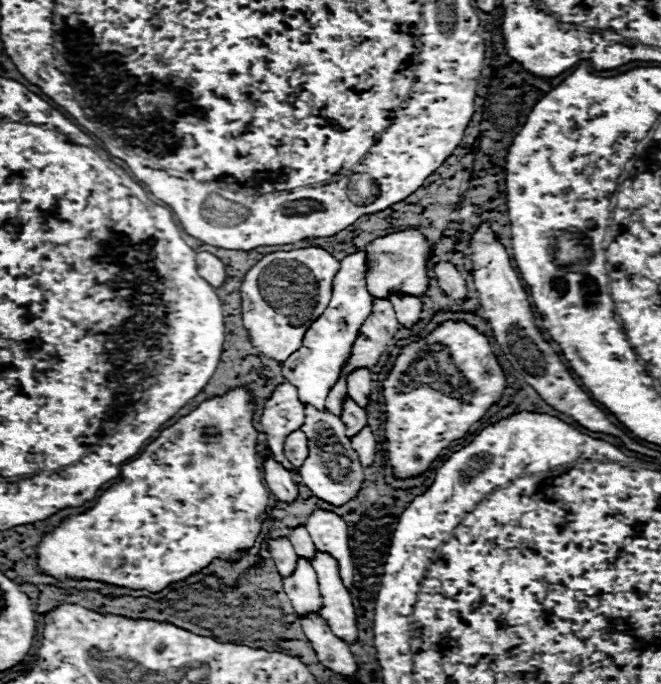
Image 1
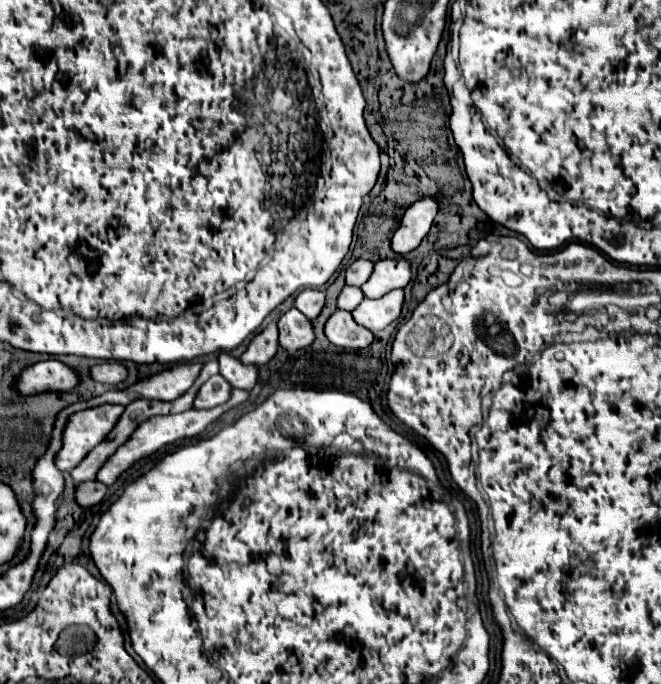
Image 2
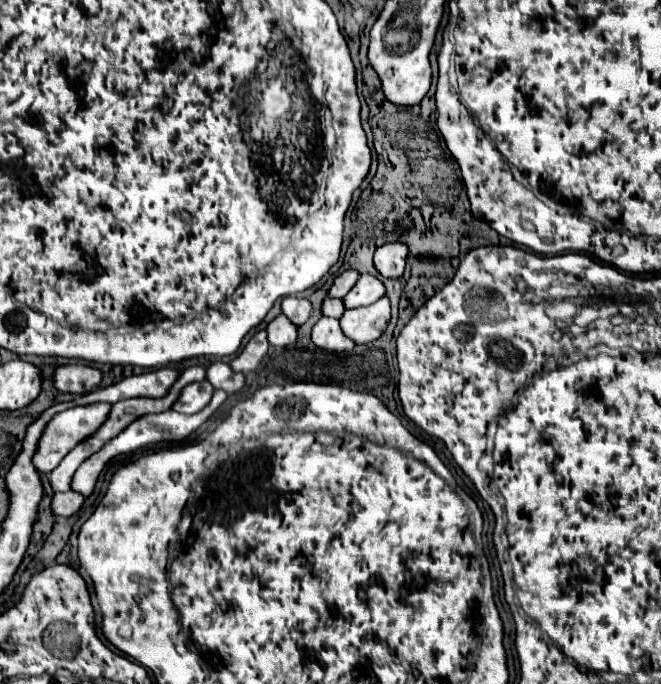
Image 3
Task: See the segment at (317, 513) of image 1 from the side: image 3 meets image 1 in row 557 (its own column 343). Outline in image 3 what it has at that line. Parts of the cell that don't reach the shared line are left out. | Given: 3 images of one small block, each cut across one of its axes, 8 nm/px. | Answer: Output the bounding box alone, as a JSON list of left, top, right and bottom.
[312,316,356,352]

